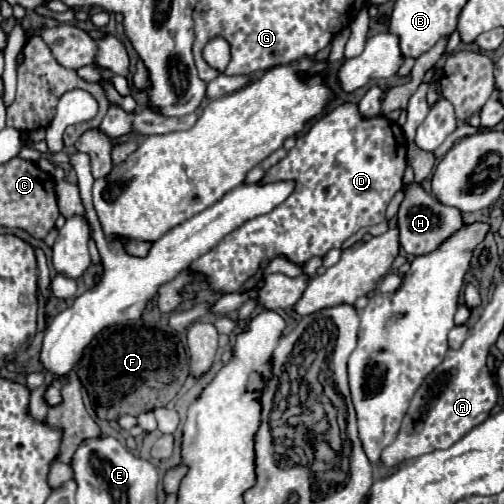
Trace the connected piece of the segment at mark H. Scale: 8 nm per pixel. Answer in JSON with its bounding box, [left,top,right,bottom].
[397,181,463,255]

